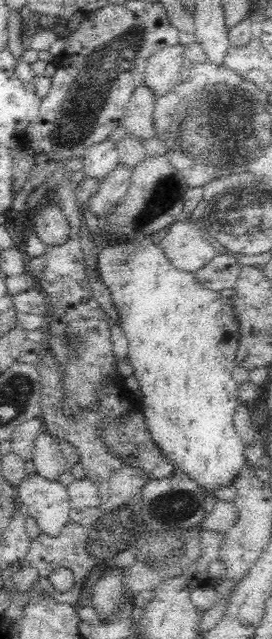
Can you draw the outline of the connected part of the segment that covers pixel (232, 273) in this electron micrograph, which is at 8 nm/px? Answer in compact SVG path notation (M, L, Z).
M218 254L206 266L195 272L196 279L210 291L232 289L240 278L241 266L236 257Z

